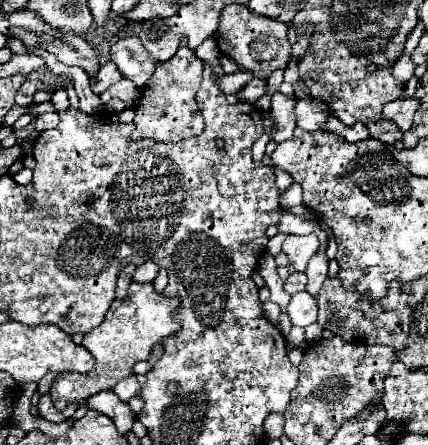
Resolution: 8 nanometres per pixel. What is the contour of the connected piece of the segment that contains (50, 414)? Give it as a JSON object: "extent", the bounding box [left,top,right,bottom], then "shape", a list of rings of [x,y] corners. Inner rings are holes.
{"extent":[37,394,77,422],"shape":[[[43,394],[41,400],[39,400],[39,404],[37,404],[37,408],[39,408],[39,418],[49,420],[49,422],[63,422],[63,420],[67,420],[69,416],[73,416],[73,412],[77,410],[77,404],[71,404],[71,406],[67,406],[65,410],[57,410],[57,408],[53,406],[51,394]]]}

